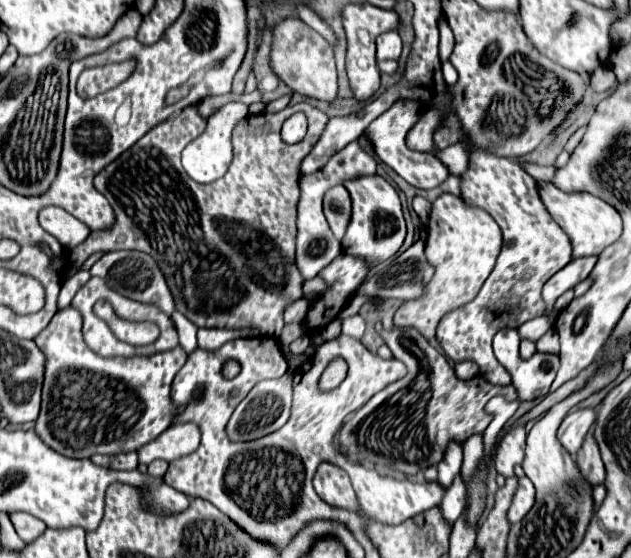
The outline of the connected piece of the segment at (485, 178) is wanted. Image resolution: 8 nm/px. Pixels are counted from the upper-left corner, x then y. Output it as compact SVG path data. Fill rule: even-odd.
M483 150L471 152L471 166L461 174L461 198L469 204L487 210L503 232L503 248L491 276L473 302L449 312L437 328L437 340L447 358L453 362L471 360L479 364L479 372L491 384L511 384L509 372L493 356L491 340L497 330L519 324L543 314L541 288L543 284L565 268L573 256L567 234L547 214L535 186L535 178L529 176L515 160L487 154Z

